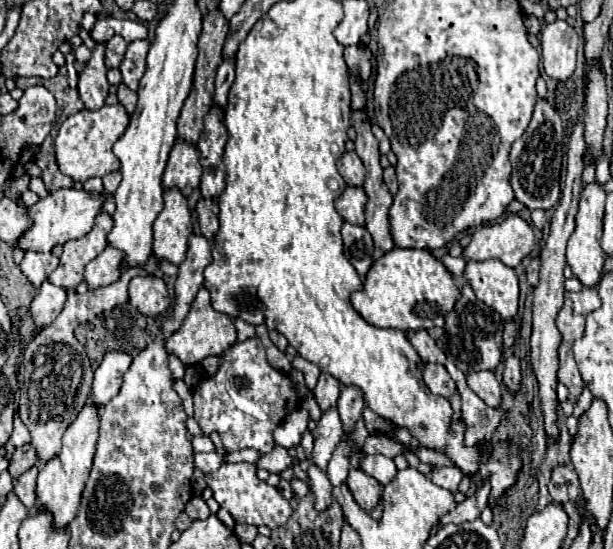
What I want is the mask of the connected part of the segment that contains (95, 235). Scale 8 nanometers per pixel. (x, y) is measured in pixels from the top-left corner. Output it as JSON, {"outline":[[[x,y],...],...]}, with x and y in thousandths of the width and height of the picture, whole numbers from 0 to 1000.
{"outline":[[[165,384],[155,395],[155,413],[139,432],[109,439],[103,446],[96,486],[83,497],[80,512],[106,526],[122,526],[135,512],[139,483],[175,450],[175,424],[181,421],[181,413],[184,413],[181,392]]]}

